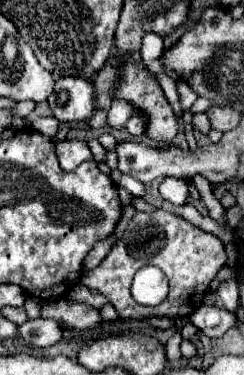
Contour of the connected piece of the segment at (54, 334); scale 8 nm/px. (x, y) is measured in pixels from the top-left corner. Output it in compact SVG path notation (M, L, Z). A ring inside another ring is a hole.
M30 319L18 327L20 337L34 347L52 347L62 339L62 329L54 319Z

